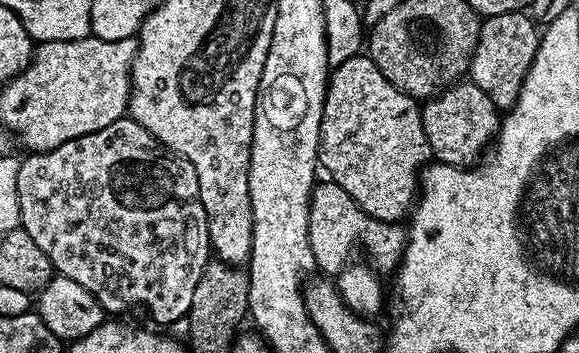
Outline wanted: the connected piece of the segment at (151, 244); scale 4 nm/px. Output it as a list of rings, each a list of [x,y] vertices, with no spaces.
[[[126,117],[107,125],[107,129],[99,129],[95,133],[87,133],[83,137],[75,137],[63,145],[50,151],[35,151],[26,154],[19,165],[19,213],[21,214],[20,230],[26,231],[47,253],[54,272],[65,275],[71,281],[79,281],[95,301],[99,301],[102,312],[125,311],[128,307],[146,307],[149,315],[157,323],[177,323],[186,318],[191,309],[191,296],[195,294],[195,285],[199,285],[199,273],[209,263],[211,248],[207,233],[207,216],[199,197],[199,181],[195,177],[195,165],[181,155],[174,155],[167,147],[161,146],[143,125],[139,125],[131,117]]]

